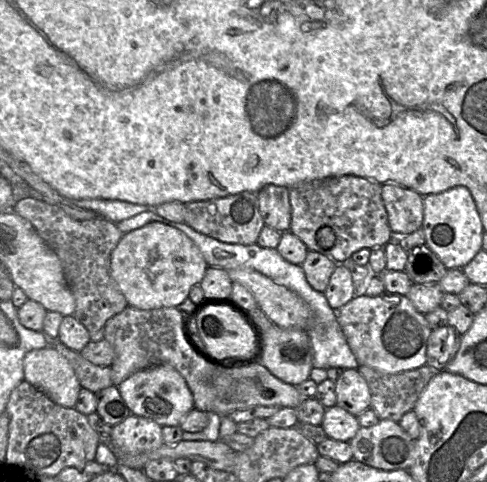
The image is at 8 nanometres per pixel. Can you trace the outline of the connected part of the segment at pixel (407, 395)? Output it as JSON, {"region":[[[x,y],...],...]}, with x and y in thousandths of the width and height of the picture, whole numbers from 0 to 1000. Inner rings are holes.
{"region":[[[877,755],[813,776],[791,776],[754,759],[737,759],[735,770],[760,807],[760,846],[778,869],[811,876],[850,849],[867,811],[899,772]]]}

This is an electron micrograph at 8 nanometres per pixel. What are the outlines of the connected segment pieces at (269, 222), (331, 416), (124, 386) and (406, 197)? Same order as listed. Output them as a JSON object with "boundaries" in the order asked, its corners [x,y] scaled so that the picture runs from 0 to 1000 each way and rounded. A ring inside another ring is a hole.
{"boundaries":[[[[548,384],[530,400],[532,434],[544,467],[573,481],[595,479],[598,423],[593,390]]],[[[702,844],[671,846],[659,878],[674,909],[719,917],[739,888],[735,867]]],[[[335,755],[281,770],[242,801],[269,859],[310,869],[329,884],[370,884],[380,863],[398,849],[396,820],[376,780],[353,759]]],[[[815,380],[784,382],[782,402],[809,490],[830,490],[867,471],[871,407]]]]}

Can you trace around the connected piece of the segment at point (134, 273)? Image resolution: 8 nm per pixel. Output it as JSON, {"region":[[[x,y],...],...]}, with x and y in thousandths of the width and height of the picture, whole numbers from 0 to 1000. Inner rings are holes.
{"region":[[[308,461],[253,485],[228,527],[226,568],[261,620],[263,635],[306,643],[368,635],[386,618],[394,595],[413,587],[425,556],[407,510],[378,481],[331,461]]]}

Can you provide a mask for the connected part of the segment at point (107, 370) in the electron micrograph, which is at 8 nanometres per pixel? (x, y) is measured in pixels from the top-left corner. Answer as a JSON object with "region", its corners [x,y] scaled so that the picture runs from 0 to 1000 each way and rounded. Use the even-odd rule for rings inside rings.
{"region":[[[123,707],[101,718],[113,722],[144,753],[168,805],[201,815],[234,799],[226,759],[193,757],[170,743],[162,730],[136,720]]]}

